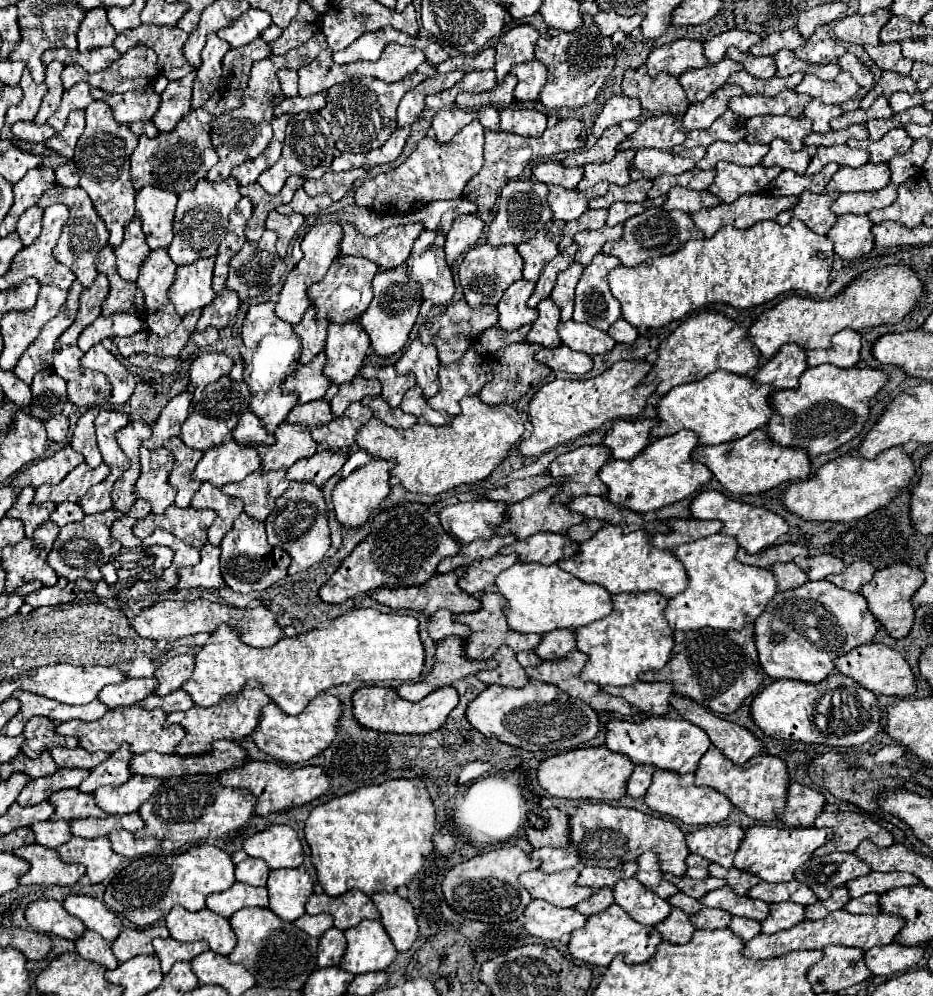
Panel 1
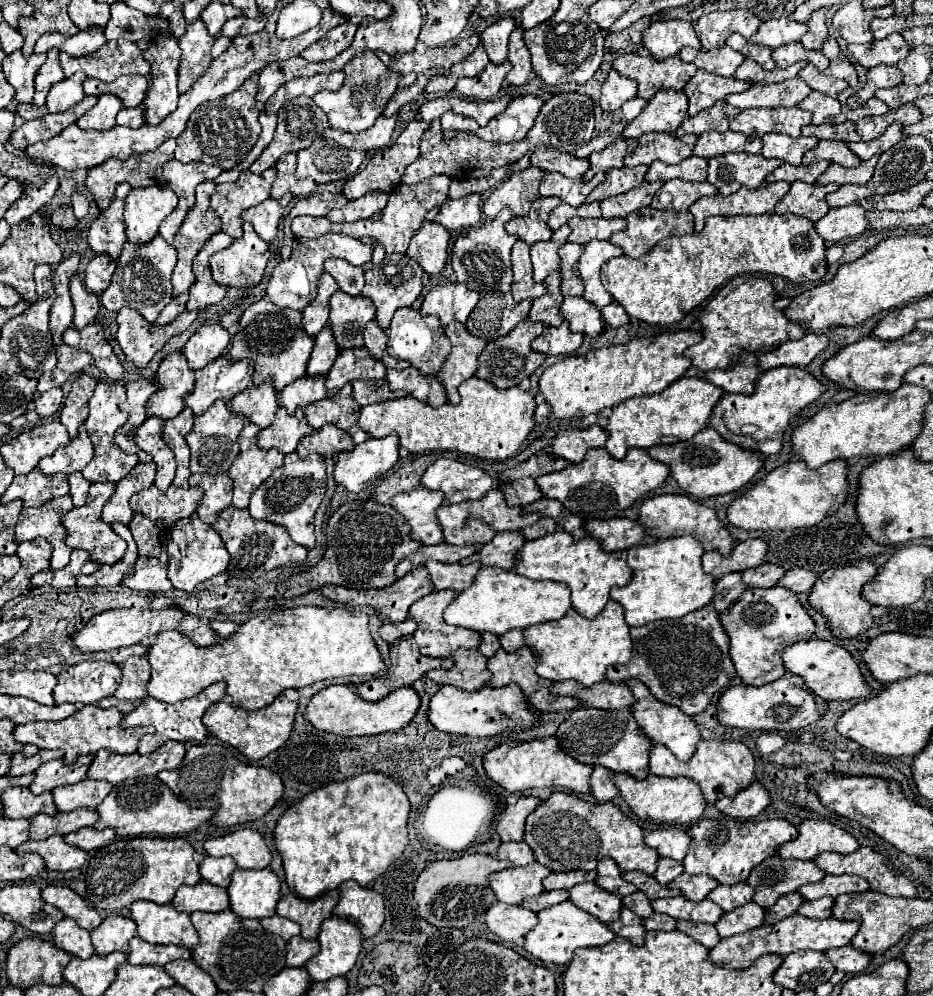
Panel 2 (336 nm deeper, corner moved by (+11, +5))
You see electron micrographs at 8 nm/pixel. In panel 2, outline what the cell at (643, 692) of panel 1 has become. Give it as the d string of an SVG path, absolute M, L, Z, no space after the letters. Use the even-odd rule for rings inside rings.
M566 680L566 682L554 682L550 688L552 694L560 696L572 696L580 700L584 706L594 706L602 710L614 710L614 708L630 708L634 704L634 696L626 684L614 684L608 680L602 680L594 684L592 688L584 688L578 682Z

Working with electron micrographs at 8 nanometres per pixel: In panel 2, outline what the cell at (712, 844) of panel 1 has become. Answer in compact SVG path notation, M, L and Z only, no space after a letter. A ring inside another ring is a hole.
M660 828L660 830L648 832L644 836L644 844L648 848L654 848L658 856L666 856L666 858L682 862L690 848L690 836L684 830Z

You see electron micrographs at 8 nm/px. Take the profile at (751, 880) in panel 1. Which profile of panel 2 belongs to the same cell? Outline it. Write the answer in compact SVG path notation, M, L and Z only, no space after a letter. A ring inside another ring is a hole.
M680 874L668 886L670 888L678 888L684 898L688 898L692 902L700 902L700 900L704 900L708 896L710 890L714 890L718 886L718 882L710 880L708 876L702 876L702 874L698 874L698 876Z

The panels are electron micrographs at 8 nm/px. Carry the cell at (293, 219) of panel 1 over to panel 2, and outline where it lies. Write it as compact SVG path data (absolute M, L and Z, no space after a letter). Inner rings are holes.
M272 198L242 212L242 220L250 222L256 234L266 242L274 240L278 232L278 222L282 216L284 216L284 208L278 204L278 200L272 200Z

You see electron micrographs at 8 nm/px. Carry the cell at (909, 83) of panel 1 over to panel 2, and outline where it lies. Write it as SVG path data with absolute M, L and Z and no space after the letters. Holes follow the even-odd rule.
M876 66L876 68L870 68L868 70L868 76L866 76L866 84L860 92L852 94L846 102L848 108L858 108L862 106L866 100L870 100L874 96L876 90L880 88L894 88L902 84L902 72L898 66Z

